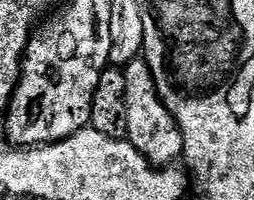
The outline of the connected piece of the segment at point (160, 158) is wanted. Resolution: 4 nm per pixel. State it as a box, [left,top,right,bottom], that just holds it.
[123,57,183,169]

